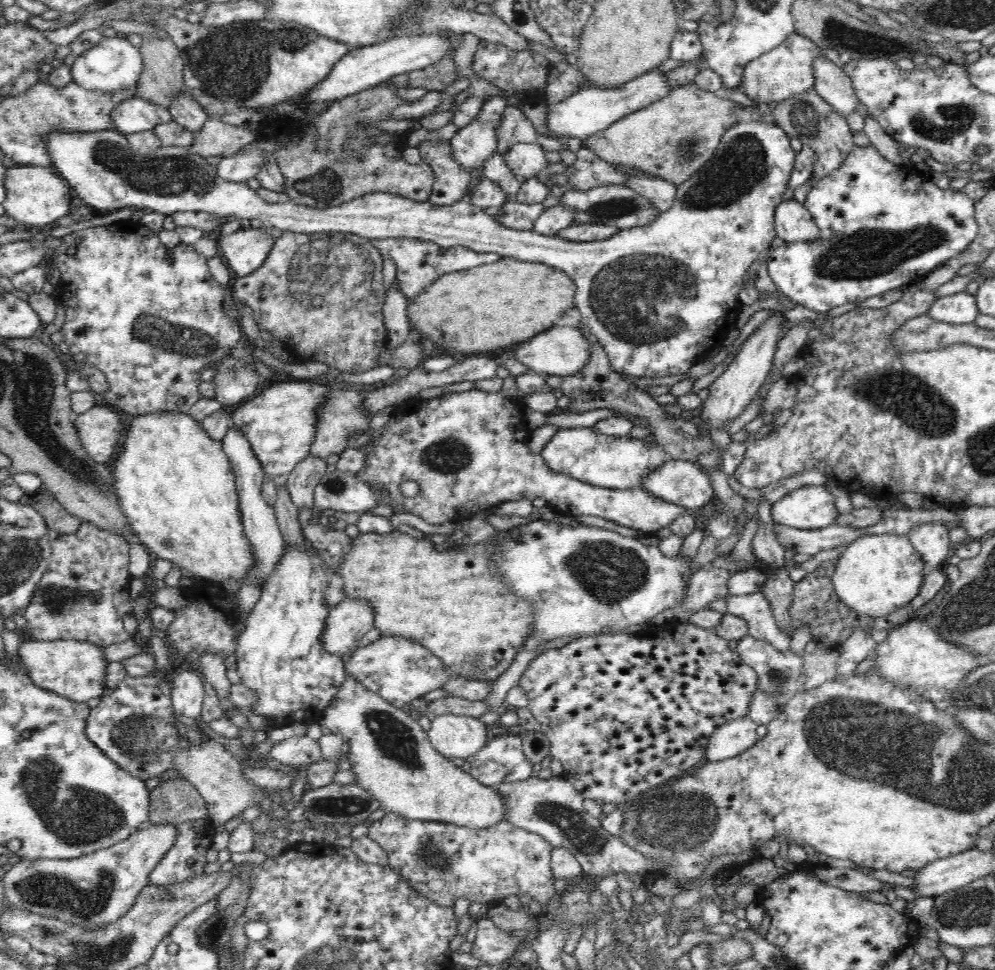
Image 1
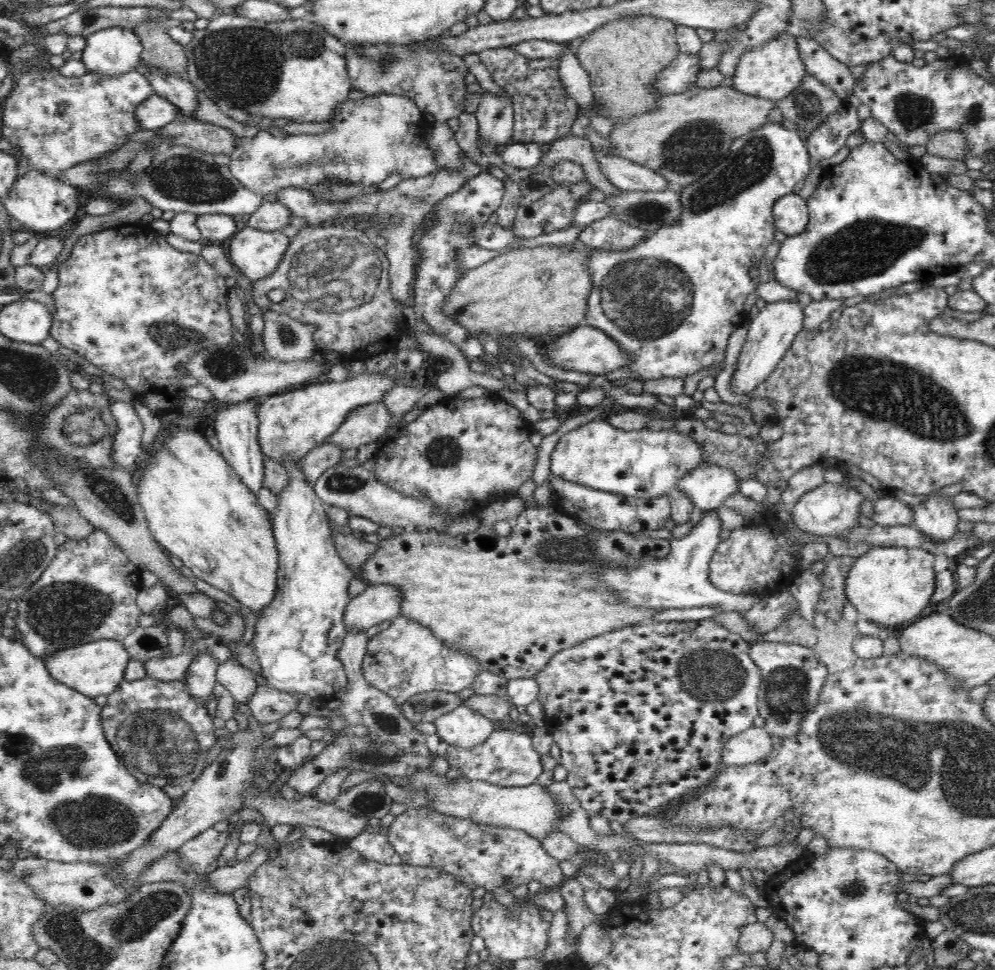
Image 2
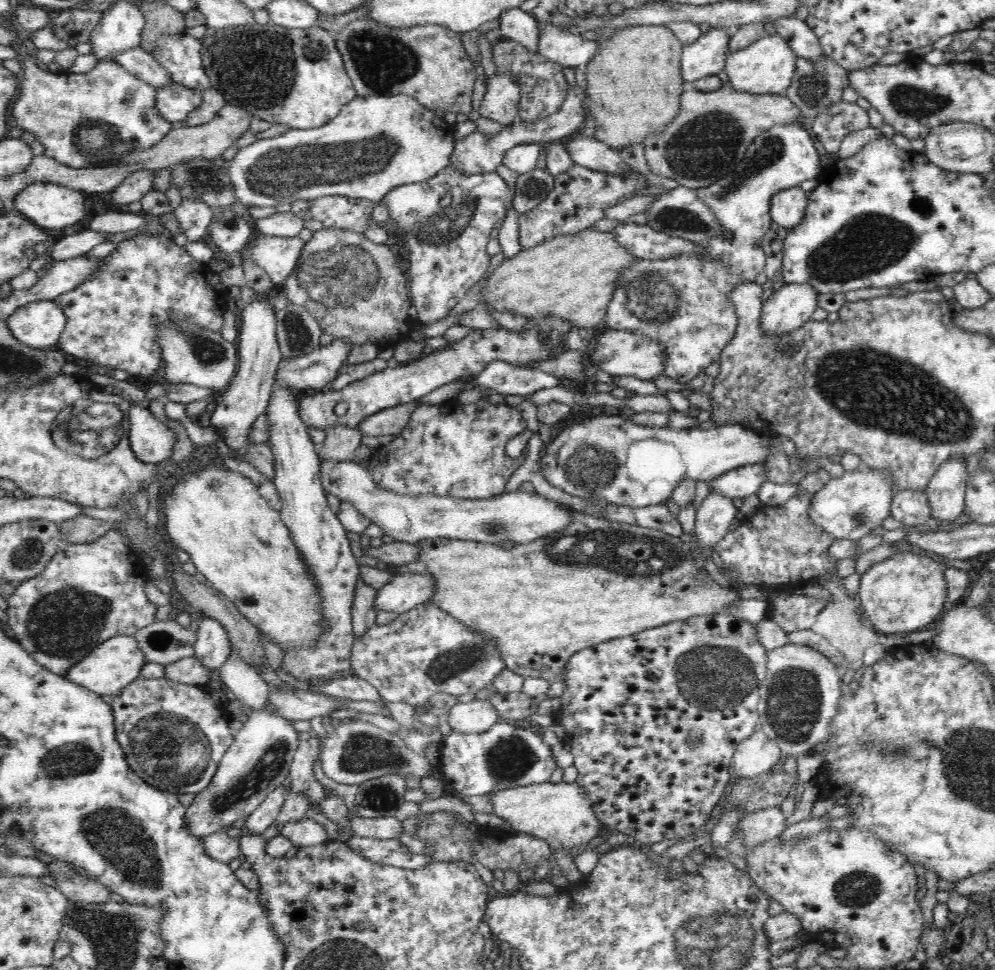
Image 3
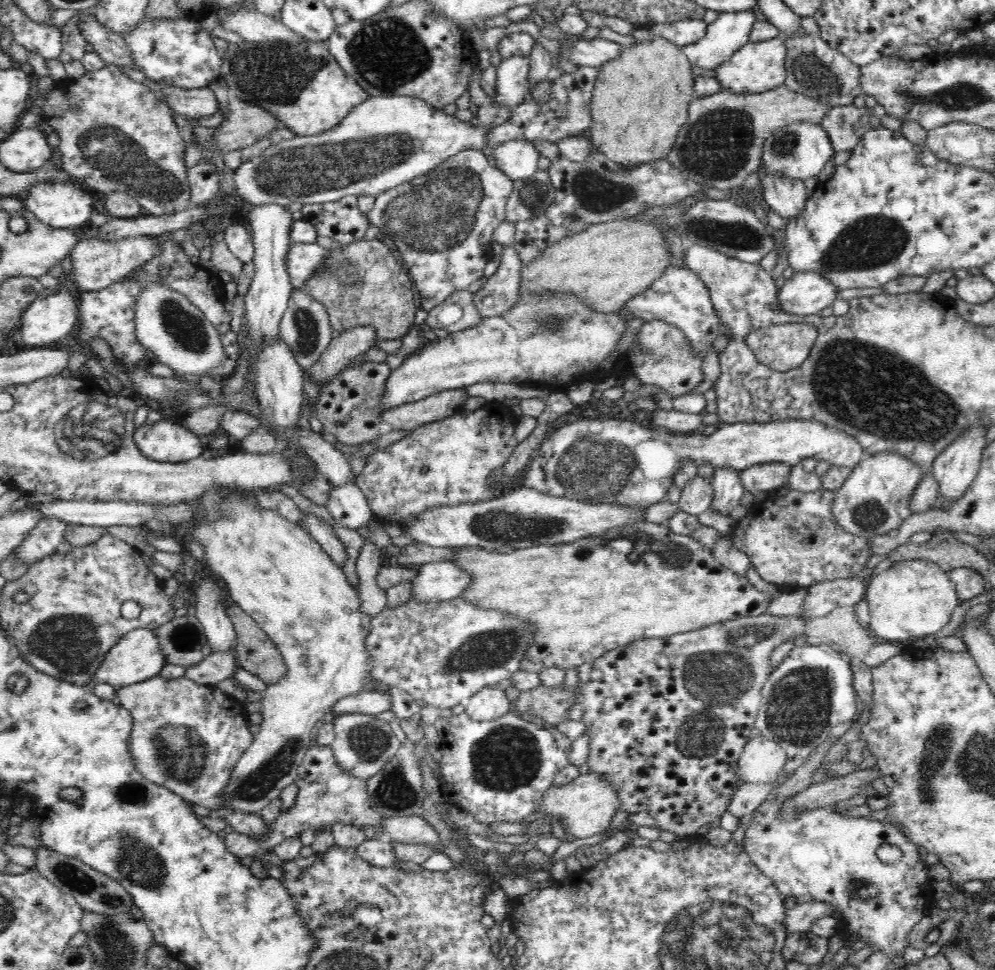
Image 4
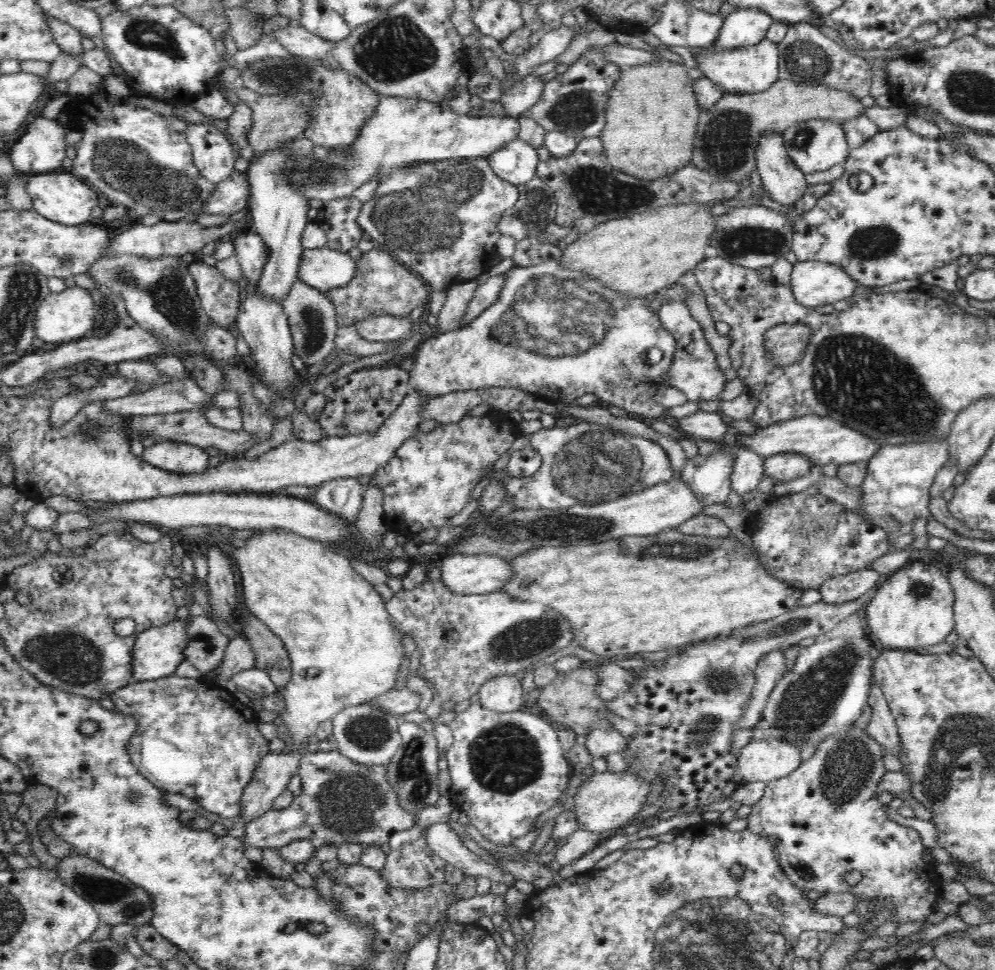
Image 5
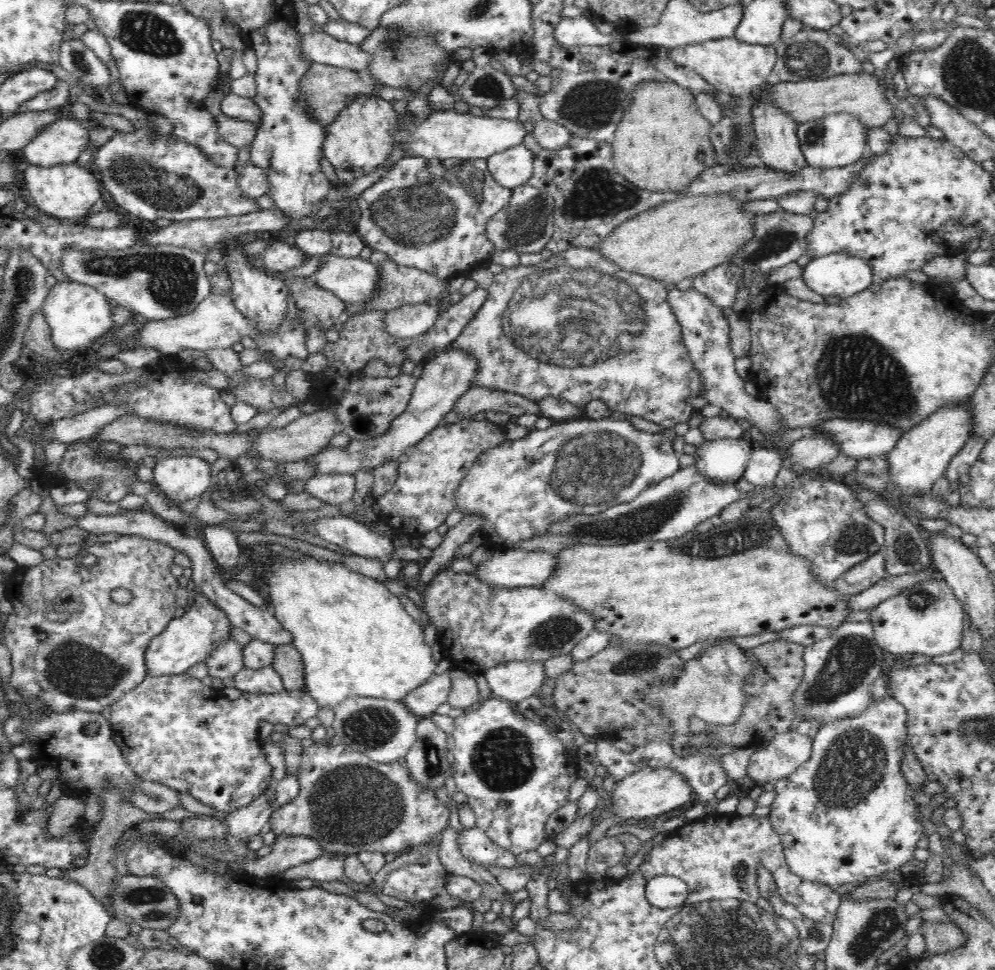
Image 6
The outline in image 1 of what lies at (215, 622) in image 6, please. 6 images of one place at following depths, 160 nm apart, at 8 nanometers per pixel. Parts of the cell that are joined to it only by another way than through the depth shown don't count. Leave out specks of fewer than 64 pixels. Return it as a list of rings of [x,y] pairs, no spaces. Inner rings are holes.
[[[29,640],[20,642],[18,649],[22,666],[34,684],[48,692],[78,702],[98,698],[106,688],[105,668],[109,660],[105,658],[104,653],[102,646],[76,640]]]

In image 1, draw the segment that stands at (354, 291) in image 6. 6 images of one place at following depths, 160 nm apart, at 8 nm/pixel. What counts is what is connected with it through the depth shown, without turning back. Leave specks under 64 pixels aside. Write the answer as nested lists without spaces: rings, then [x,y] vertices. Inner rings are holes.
[[[241,228],[234,234],[220,236],[218,246],[220,256],[233,277],[243,277],[258,271],[265,264],[274,241],[272,235],[262,228]]]

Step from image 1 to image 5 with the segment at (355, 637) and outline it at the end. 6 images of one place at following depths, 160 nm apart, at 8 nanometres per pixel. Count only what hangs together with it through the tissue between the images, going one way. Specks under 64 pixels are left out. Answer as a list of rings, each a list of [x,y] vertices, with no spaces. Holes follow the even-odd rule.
[[[467,554],[447,555],[442,560],[440,566],[440,580],[454,594],[462,595],[482,595],[499,591],[511,579],[513,575],[513,566],[504,556],[468,556]]]

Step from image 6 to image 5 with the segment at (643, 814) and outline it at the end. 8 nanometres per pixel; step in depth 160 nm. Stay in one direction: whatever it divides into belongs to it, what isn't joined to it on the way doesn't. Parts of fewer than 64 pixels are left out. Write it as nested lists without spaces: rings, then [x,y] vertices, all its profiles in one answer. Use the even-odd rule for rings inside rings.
[[[608,770],[595,772],[584,781],[572,798],[578,828],[590,832],[604,832],[622,827],[646,806],[648,792],[650,792],[650,784],[635,774],[613,773]]]

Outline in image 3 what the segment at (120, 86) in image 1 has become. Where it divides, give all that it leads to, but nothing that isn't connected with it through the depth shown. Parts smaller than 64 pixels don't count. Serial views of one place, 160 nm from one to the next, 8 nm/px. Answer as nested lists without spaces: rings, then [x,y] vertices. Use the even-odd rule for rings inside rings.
[[[134,2],[113,3],[89,38],[91,54],[100,62],[114,61],[119,53],[139,48],[145,20]]]

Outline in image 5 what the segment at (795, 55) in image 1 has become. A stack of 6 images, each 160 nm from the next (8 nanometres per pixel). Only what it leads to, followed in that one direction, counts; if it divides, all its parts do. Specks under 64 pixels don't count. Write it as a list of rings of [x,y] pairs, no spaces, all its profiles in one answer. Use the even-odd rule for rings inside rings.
[[[768,39],[761,41],[759,44],[728,51],[705,51],[699,59],[695,74],[712,80],[726,94],[745,95],[764,92],[779,79],[780,58],[778,43]]]

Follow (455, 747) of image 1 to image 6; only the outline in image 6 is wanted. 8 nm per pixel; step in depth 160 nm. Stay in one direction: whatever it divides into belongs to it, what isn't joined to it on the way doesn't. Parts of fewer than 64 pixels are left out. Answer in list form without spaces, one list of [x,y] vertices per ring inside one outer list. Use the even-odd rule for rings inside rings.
[[[514,660],[489,668],[484,672],[491,696],[514,705],[532,695],[539,695],[546,680],[543,662]]]

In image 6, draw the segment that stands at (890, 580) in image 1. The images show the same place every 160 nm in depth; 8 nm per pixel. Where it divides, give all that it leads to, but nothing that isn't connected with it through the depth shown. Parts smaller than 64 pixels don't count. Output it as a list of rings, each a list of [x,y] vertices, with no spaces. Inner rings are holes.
[[[934,577],[933,579],[924,579],[914,586],[910,585],[900,594],[884,600],[872,610],[868,620],[873,626],[875,644],[882,650],[887,650],[896,656],[898,654],[926,654],[926,656],[933,657],[943,654],[947,657],[950,652],[960,648],[964,614],[964,608],[956,599],[950,585],[943,577]]]

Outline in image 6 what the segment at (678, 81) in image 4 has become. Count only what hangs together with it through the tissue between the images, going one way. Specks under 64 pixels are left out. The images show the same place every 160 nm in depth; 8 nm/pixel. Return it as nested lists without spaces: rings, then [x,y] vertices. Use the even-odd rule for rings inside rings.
[[[668,78],[638,83],[631,95],[632,102],[624,112],[622,122],[618,124],[614,141],[610,143],[617,171],[626,177],[626,180],[644,190],[682,192],[705,168],[716,164],[710,141],[711,123],[703,118],[698,110],[694,93]]]

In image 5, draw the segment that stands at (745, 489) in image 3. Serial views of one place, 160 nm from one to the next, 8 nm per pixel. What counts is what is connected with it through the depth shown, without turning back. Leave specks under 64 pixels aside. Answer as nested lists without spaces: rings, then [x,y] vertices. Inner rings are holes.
[[[782,452],[782,454],[768,456],[766,468],[764,468],[764,477],[774,479],[776,484],[789,482],[808,474],[812,466],[814,463],[810,461],[810,458],[795,452]]]

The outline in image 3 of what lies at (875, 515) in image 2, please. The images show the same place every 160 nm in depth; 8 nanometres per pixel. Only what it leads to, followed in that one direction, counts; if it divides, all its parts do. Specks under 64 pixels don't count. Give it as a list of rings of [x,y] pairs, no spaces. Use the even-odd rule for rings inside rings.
[[[904,490],[897,491],[892,500],[890,517],[899,520],[903,525],[915,526],[931,522],[932,509],[926,492]]]

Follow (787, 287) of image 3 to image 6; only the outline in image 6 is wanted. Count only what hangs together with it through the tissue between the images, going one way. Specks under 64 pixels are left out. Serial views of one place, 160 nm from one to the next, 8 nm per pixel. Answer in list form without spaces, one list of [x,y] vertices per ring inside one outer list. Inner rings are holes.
[[[846,254],[814,257],[803,268],[801,276],[806,286],[823,297],[848,298],[877,281],[866,261]]]

